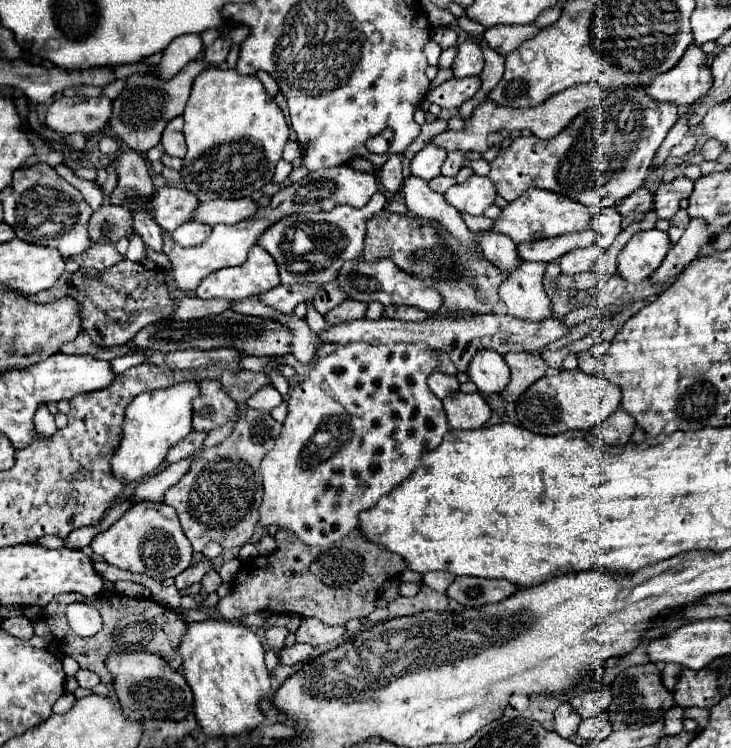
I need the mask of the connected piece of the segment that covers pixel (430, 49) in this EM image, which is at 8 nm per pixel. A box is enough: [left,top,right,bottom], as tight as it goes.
[424,42,442,66]

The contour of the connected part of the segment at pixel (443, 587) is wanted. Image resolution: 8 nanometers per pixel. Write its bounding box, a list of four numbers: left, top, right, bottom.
[424,572,454,592]

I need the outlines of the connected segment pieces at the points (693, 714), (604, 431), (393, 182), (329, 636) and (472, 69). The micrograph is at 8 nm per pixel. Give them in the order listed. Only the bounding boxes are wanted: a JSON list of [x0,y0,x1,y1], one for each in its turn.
[[684,708,710,731],[594,410,636,446],[378,154,404,194],[294,618,344,646],[452,42,484,78]]

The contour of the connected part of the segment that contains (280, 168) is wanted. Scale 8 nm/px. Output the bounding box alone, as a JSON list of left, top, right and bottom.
[272,160,292,182]

